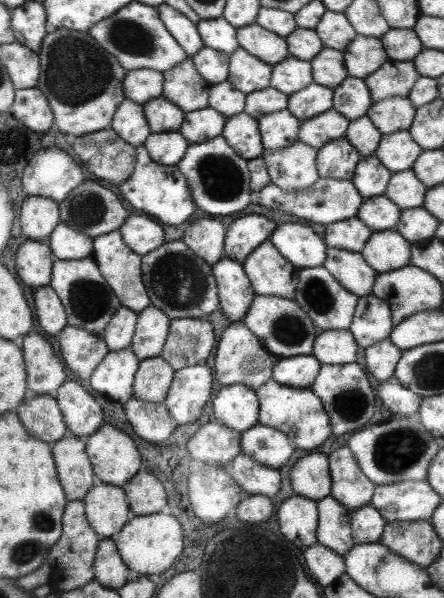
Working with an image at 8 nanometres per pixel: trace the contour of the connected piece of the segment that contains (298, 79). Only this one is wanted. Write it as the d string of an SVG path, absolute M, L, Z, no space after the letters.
M290 53L280 62L271 65L269 86L290 95L312 83L311 64L294 58Z

